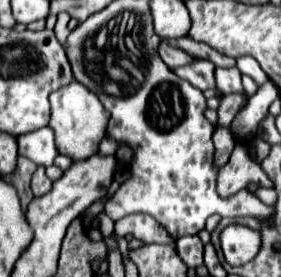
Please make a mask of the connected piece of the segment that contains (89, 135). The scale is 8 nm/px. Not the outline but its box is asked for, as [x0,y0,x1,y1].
[51,80,109,160]

